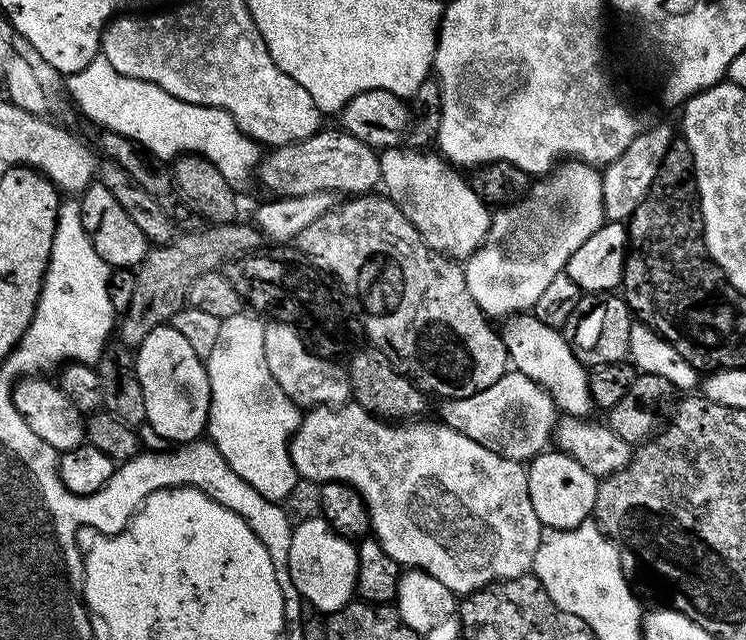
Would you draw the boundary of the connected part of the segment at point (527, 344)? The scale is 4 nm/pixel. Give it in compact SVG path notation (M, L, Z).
M532 312L517 313L505 323L507 324L502 328L501 336L513 369L546 388L557 407L565 413L575 417L589 417L592 414L590 412L596 408L589 390L589 371L573 354L569 339Z

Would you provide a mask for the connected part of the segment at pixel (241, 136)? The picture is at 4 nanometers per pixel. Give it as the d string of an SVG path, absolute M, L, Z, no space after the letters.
M103 58L92 60L80 72L71 73L66 80L66 90L67 86L73 102L90 119L97 120L102 124L100 126L109 132L128 136L137 146L155 159L172 162L184 153L204 156L210 162L214 162L214 166L218 166L218 170L222 170L224 177L233 182L246 179L251 172L253 175L254 169L262 159L261 145L246 135L226 110L179 100L167 93L166 90L146 80L139 80L133 76L119 73L108 60Z

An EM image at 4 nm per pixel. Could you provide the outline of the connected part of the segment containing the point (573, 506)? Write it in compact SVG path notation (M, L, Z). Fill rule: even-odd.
M545 450L533 456L526 468L528 497L537 521L545 529L577 528L593 515L596 507L597 477L592 476L573 457L559 450Z

